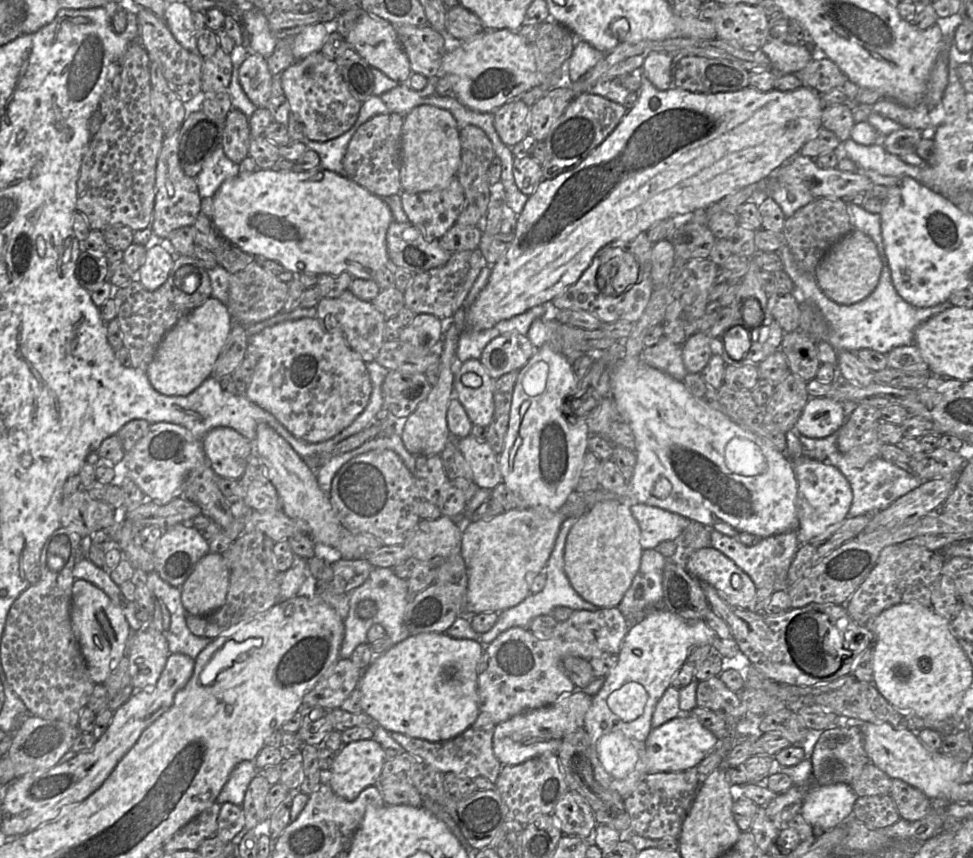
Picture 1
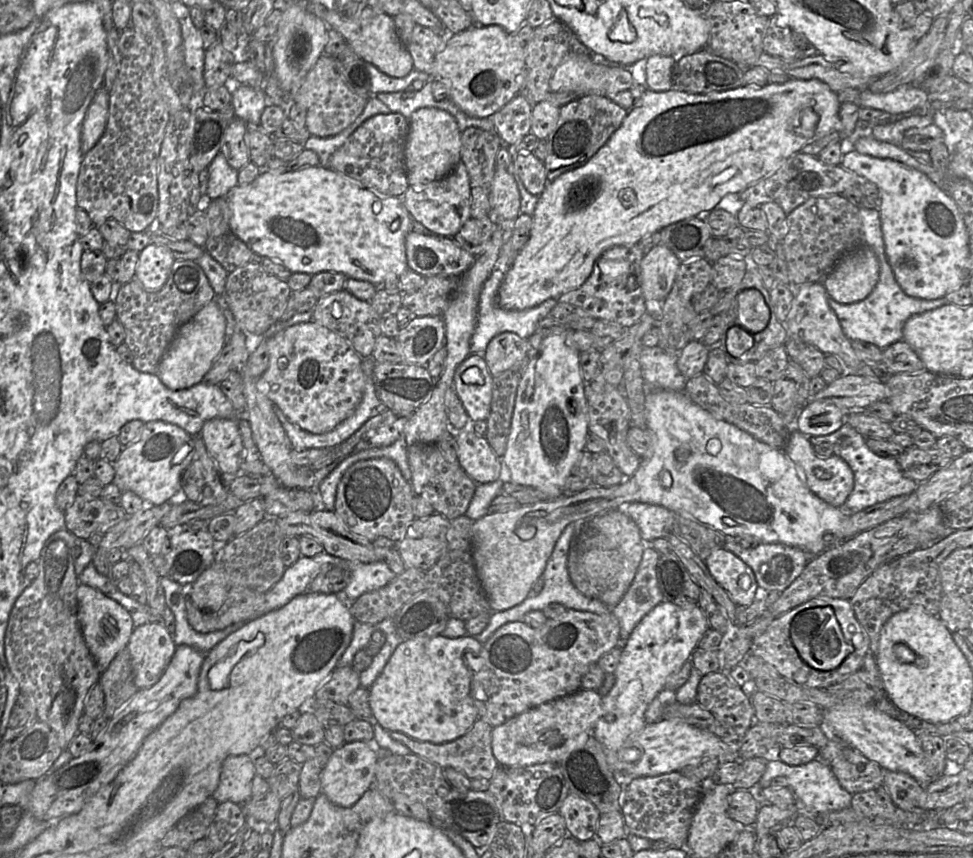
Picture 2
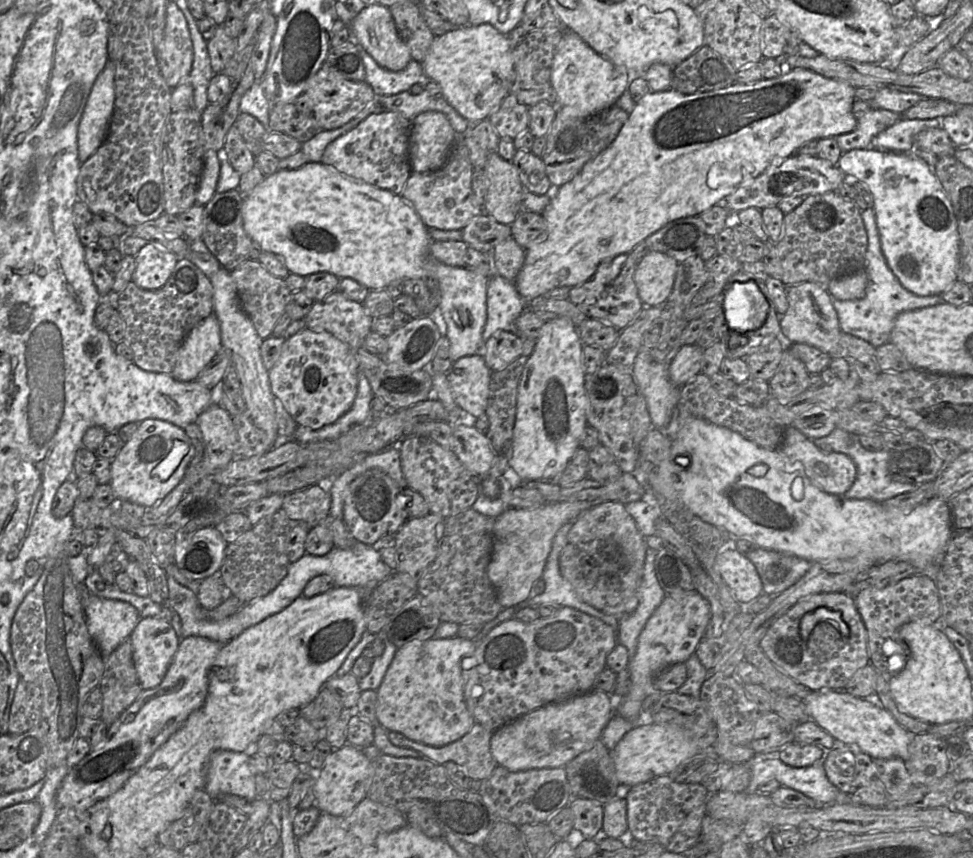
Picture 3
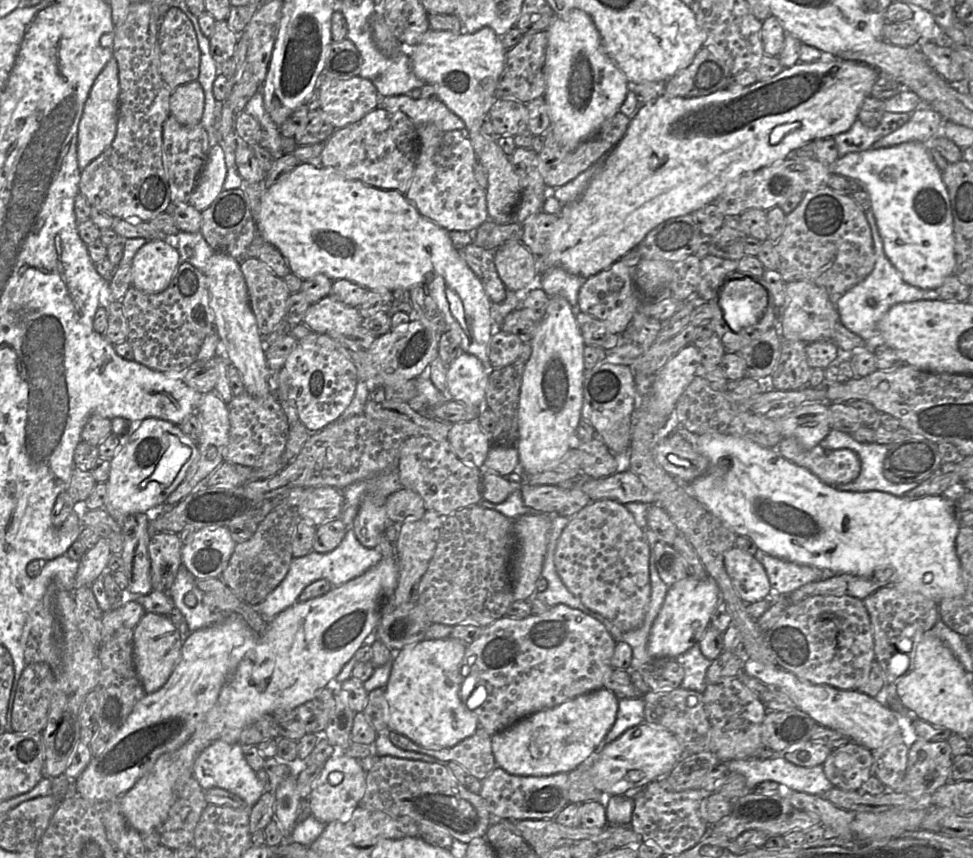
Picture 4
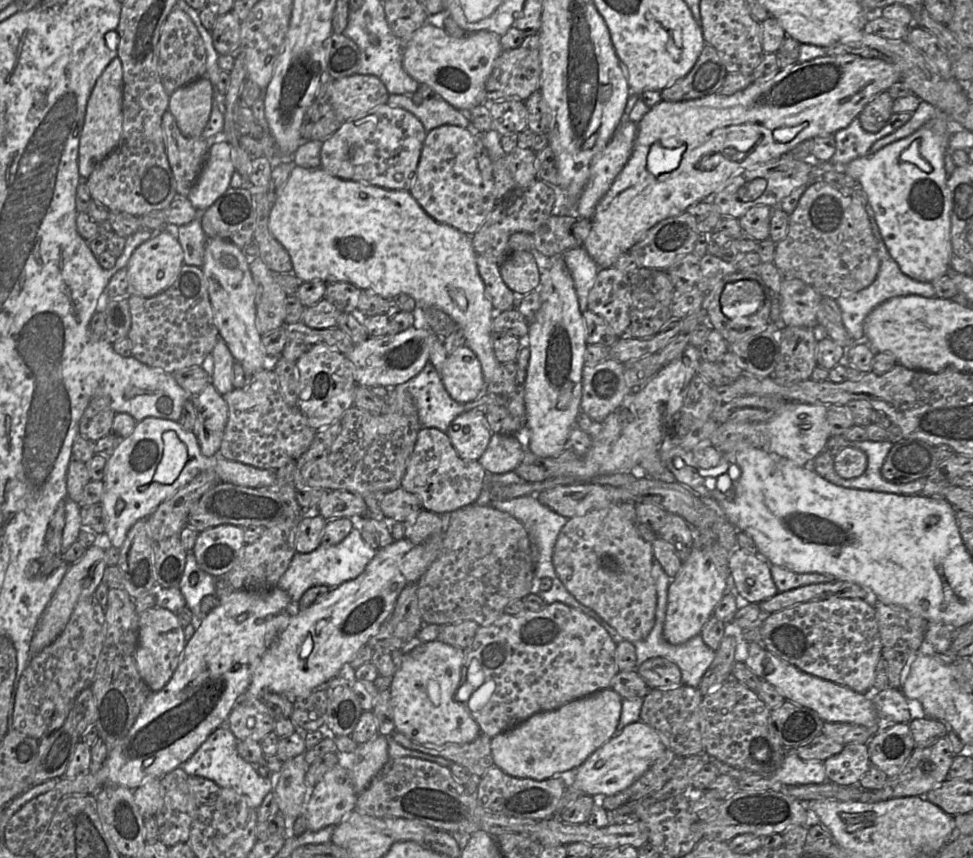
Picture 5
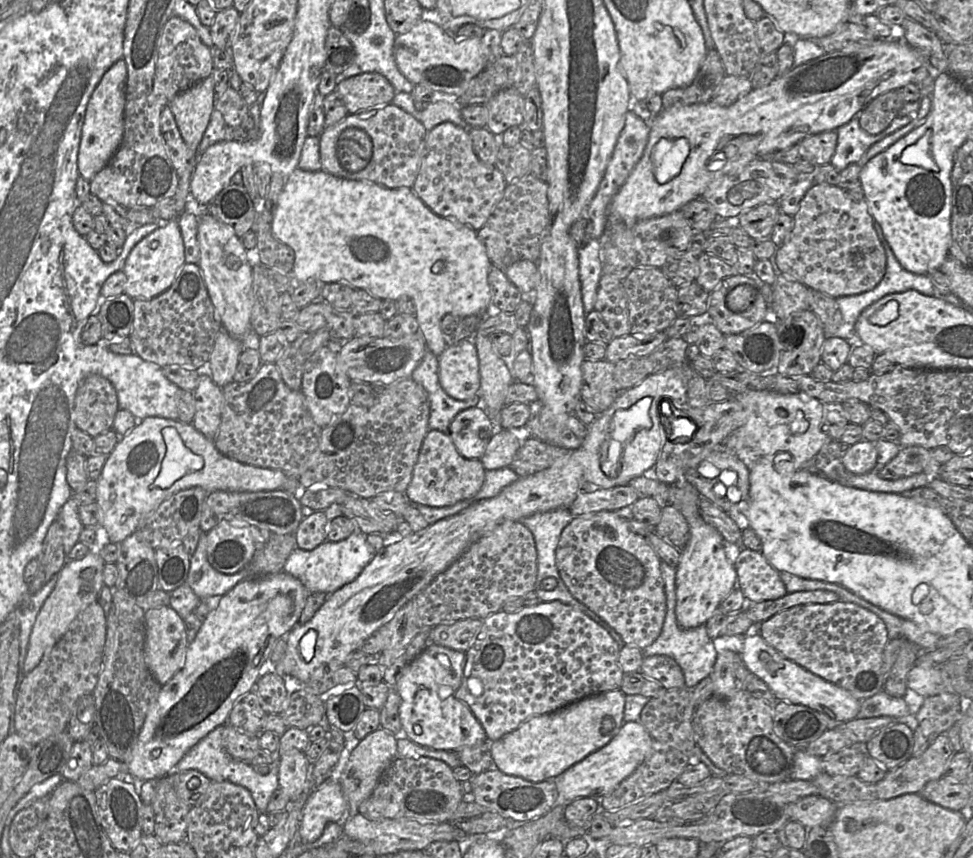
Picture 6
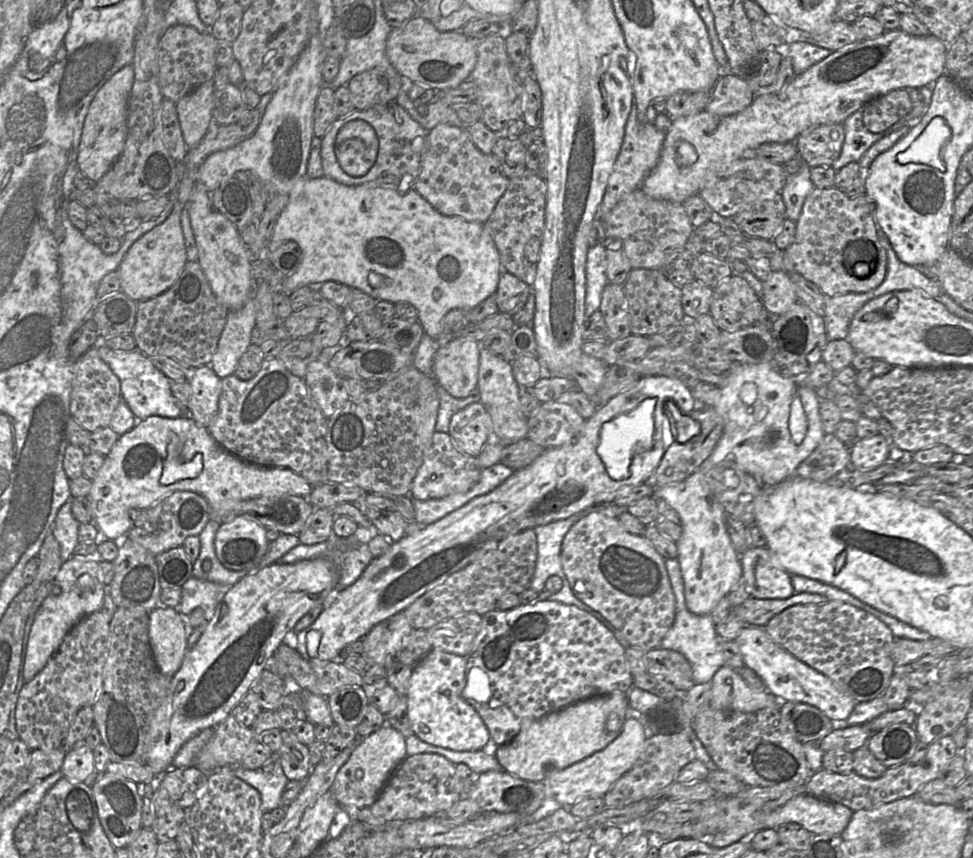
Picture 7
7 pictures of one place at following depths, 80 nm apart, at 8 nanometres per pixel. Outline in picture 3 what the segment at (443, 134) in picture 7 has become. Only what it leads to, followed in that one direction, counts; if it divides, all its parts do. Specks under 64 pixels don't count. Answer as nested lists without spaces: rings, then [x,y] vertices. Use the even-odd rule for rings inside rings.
[[[458,136],[448,160],[439,169],[426,173],[412,172],[402,193],[402,198],[411,205],[428,229],[462,230],[475,216],[484,212],[471,185],[473,166],[466,145]]]

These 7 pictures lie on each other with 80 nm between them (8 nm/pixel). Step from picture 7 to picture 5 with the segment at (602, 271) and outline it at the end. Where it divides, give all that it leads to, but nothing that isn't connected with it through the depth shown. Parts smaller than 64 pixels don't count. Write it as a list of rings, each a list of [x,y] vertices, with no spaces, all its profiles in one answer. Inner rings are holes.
[[[582,246],[566,250],[563,257],[572,276],[579,309],[582,313],[588,310],[588,294],[599,267]]]

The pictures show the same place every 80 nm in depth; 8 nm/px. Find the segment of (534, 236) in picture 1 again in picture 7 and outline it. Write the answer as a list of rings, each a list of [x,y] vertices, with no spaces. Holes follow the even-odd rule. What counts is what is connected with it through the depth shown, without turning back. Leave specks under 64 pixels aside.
[[[899,29],[888,30],[885,31],[882,35],[865,39],[863,41],[857,41],[853,44],[846,45],[834,52],[832,52],[829,56],[821,60],[820,62],[812,65],[810,68],[805,70],[803,73],[796,75],[792,82],[787,86],[784,91],[780,93],[762,93],[757,94],[752,103],[743,111],[730,115],[730,116],[716,116],[712,113],[709,113],[706,110],[702,110],[701,112],[680,117],[672,120],[672,123],[669,129],[666,131],[666,137],[663,144],[663,148],[660,154],[659,161],[655,168],[645,177],[641,189],[650,197],[659,200],[666,200],[674,203],[683,204],[684,201],[692,195],[696,195],[700,192],[700,190],[713,178],[716,176],[718,172],[724,171],[728,166],[741,158],[756,158],[754,150],[759,147],[763,143],[787,143],[787,142],[795,142],[797,137],[805,132],[806,130],[815,127],[817,125],[822,124],[830,124],[830,123],[843,123],[851,114],[858,111],[859,109],[863,109],[863,107],[872,99],[882,96],[892,90],[896,89],[905,89],[908,87],[920,88],[926,85],[932,85],[941,75],[946,74],[945,70],[945,62],[946,62],[946,54],[947,54],[948,45],[944,43],[938,37],[929,34],[927,36],[913,36]],[[686,141],[689,142],[695,152],[697,154],[697,160],[689,165],[689,166],[680,166],[677,162],[677,146],[680,142]]]

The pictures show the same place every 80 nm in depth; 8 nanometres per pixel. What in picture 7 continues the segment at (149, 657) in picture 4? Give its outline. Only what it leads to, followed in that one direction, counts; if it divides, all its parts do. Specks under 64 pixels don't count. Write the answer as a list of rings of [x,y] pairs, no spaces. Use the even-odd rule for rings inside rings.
[[[172,607],[155,608],[149,612],[149,640],[159,671],[173,677],[188,651],[183,617]]]

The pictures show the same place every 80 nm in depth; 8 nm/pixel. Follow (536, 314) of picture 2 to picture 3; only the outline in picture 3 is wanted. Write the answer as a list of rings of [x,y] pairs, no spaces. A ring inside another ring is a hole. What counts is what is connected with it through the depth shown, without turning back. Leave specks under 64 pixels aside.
[[[494,273],[487,286],[487,319],[482,332],[486,342],[498,331],[513,331],[516,318],[528,308],[528,302],[518,293],[513,282]]]

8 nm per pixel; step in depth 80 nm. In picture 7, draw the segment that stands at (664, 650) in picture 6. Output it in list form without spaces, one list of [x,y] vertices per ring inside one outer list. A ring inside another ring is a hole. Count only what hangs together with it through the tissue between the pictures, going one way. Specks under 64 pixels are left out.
[[[678,558],[665,559],[665,566],[675,595],[676,616],[671,629],[665,635],[658,648],[674,650],[683,654],[691,664],[695,684],[711,682],[715,673],[725,665],[716,625],[709,614],[696,615],[688,610],[685,603],[684,581]]]

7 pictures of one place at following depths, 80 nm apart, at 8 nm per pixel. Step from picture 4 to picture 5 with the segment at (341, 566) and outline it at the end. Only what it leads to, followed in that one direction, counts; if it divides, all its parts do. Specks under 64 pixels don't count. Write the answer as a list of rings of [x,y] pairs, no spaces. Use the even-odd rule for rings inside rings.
[[[353,527],[348,536],[336,545],[319,545],[309,553],[296,552],[277,586],[289,594],[292,602],[298,602],[305,591],[313,586],[325,585],[335,588],[357,578],[377,552],[378,549],[373,549],[366,544],[361,532]]]

